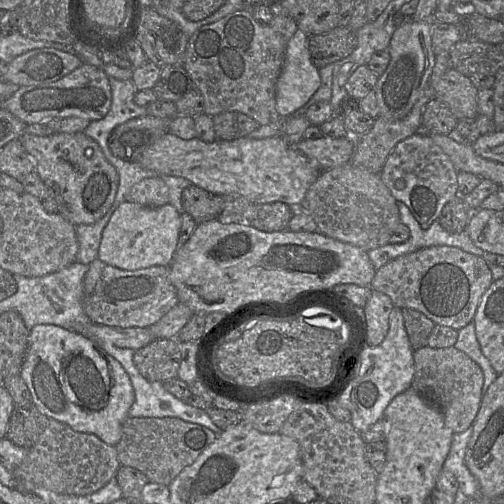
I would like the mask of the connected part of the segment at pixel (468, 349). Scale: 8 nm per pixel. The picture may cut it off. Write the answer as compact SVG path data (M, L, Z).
M472 321L465 327L458 330L458 337L454 347L464 352L481 368L484 376L484 383L482 387L483 397L489 386L497 378L498 374L495 372L489 360L481 351L479 342L476 337L475 325Z

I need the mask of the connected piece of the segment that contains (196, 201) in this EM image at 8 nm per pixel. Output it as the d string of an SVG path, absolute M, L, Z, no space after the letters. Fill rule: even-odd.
M194 184L185 188L181 195L183 211L198 223L217 220L224 209L222 196L213 194Z

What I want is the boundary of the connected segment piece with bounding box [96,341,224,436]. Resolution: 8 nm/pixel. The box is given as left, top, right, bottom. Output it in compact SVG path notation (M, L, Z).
M96 341L96 343L110 356L115 358L127 372L133 386L135 400L129 409L129 417L177 417L187 422L196 423L212 430L216 435L220 435L224 429L218 427L209 417L204 409L193 407L185 401L178 399L169 393L160 381L149 381L145 379L133 362L134 350L130 348L120 348L109 342Z

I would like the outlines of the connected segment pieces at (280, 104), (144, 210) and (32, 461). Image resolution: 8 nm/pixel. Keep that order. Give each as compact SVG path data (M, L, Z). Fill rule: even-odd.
M298 28L287 44L284 65L276 83L276 108L280 118L288 118L303 107L320 85L319 69L311 60L309 37Z
M124 201L114 210L102 231L97 258L123 270L169 266L177 252L180 228L181 215L170 203L147 207Z
M49 418L48 425L36 444L14 468L13 476L17 480L16 489L33 492L35 488L45 488L56 493L82 496L92 494L105 486L116 476L120 465L115 446L105 443L95 434L75 431L68 424Z

